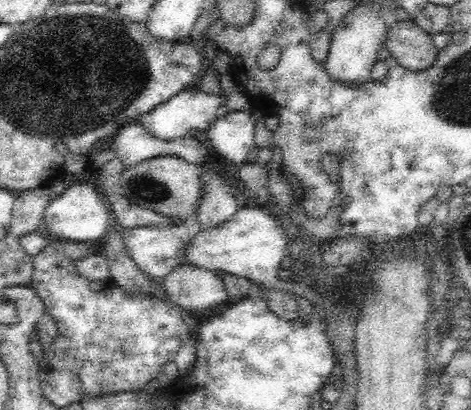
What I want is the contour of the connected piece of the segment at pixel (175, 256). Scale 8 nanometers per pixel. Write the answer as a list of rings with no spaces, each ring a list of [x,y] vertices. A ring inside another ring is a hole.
[[[197,214],[187,216],[180,224],[157,224],[154,226],[139,226],[132,230],[122,232],[122,241],[126,251],[136,263],[136,266],[145,272],[154,283],[164,280],[165,276],[178,265],[183,265],[183,248],[191,238],[202,230],[202,223],[198,221]]]

